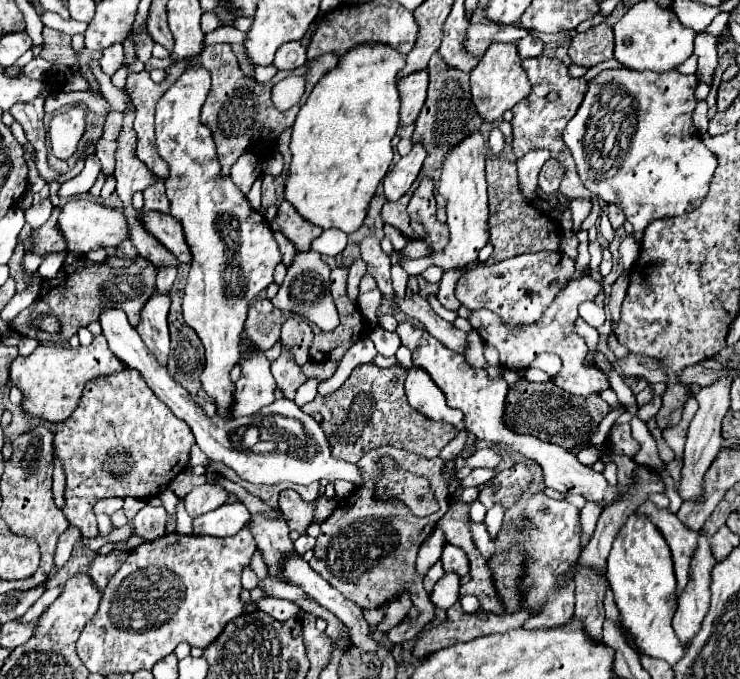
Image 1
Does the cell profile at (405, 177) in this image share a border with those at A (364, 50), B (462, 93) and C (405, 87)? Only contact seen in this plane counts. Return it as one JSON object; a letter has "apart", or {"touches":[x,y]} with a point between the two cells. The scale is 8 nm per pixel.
{"A":{"touches":[384,176]},"B":{"touches":[423,146]},"C":"apart"}

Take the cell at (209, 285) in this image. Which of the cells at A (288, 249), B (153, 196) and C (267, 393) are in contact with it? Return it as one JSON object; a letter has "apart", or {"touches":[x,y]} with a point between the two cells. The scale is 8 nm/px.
{"A":{"touches":[277,245]},"B":{"touches":[167,196]},"C":{"touches":[230,400]}}

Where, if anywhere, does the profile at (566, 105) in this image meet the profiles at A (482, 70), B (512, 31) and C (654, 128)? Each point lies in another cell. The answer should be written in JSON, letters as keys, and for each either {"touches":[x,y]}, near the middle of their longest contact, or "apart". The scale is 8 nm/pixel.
{"A":{"touches":[529,84]},"B":"apart","C":{"touches":[569,149]}}

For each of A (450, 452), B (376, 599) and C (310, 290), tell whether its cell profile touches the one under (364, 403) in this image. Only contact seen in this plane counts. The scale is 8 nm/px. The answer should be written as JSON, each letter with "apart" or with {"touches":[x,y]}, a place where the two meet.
{"A":{"touches":[447,443]},"B":{"touches":[397,448]},"C":"apart"}

